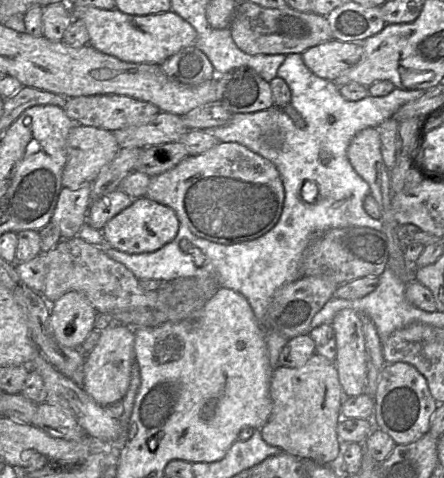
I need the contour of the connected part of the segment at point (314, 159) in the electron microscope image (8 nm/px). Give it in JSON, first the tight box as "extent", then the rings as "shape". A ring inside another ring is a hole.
{"extent":[101,53,425,327],"shape":[[[298,53],[286,55],[277,77],[289,86],[290,105],[304,120],[304,128],[299,128],[282,108],[273,105],[263,111],[234,113],[226,125],[203,129],[219,143],[241,144],[277,168],[285,199],[280,218],[270,231],[252,241],[222,245],[199,238],[187,226],[180,224],[175,239],[152,253],[127,254],[110,246],[101,247],[112,260],[125,266],[138,280],[169,282],[177,278],[214,278],[220,288],[236,291],[247,299],[262,327],[275,292],[301,278],[300,262],[313,236],[329,229],[346,227],[368,227],[383,232],[381,221],[370,217],[363,207],[364,199],[370,195],[370,188],[351,166],[347,148],[360,130],[378,127],[402,105],[417,99],[425,91],[395,87],[386,96],[367,95],[358,101],[348,101],[341,95],[335,82],[313,74]],[[272,135],[279,137],[279,145],[269,142]],[[330,158],[333,158],[330,165],[322,164],[323,159]],[[182,239],[188,240],[205,255],[203,267],[195,266],[192,256],[181,251],[179,245]]]}

